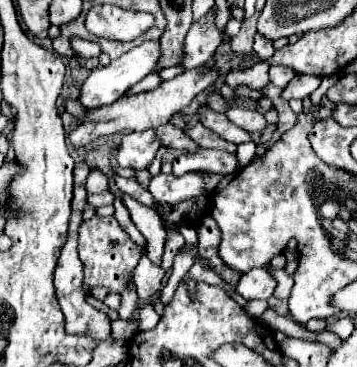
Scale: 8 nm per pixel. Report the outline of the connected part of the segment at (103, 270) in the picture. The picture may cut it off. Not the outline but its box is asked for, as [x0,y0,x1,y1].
[78,216,144,320]

